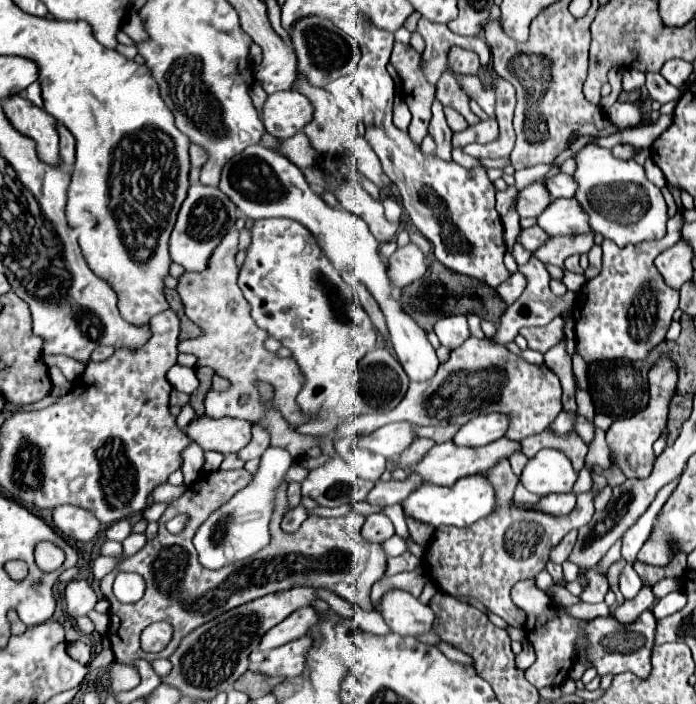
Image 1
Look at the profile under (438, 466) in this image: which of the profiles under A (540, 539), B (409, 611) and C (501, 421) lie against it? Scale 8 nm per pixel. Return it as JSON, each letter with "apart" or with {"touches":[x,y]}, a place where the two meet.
{"A":{"touches":[493,466]},"B":"apart","C":{"touches":[477,446]}}

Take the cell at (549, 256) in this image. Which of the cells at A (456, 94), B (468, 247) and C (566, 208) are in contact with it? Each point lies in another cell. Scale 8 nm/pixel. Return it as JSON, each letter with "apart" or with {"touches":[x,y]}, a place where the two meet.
{"A":"apart","B":"apart","C":{"touches":[576,234]}}

